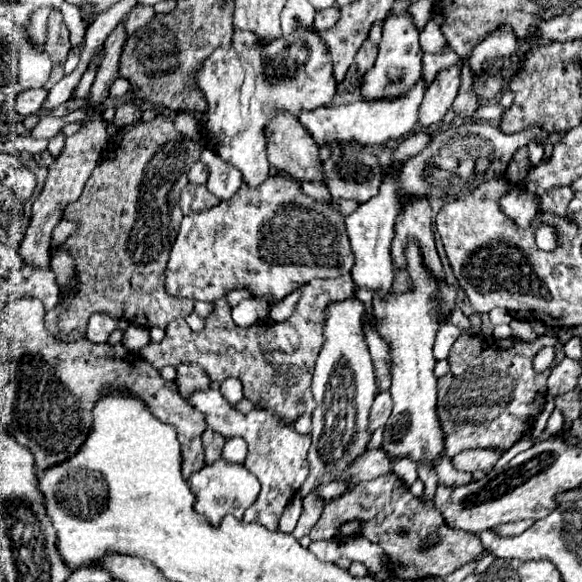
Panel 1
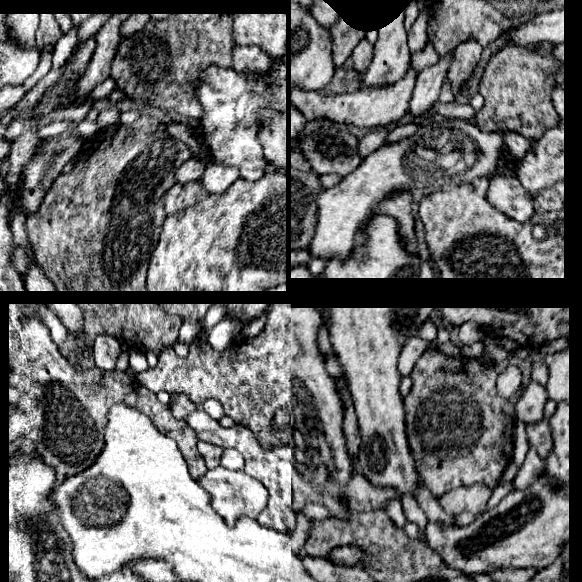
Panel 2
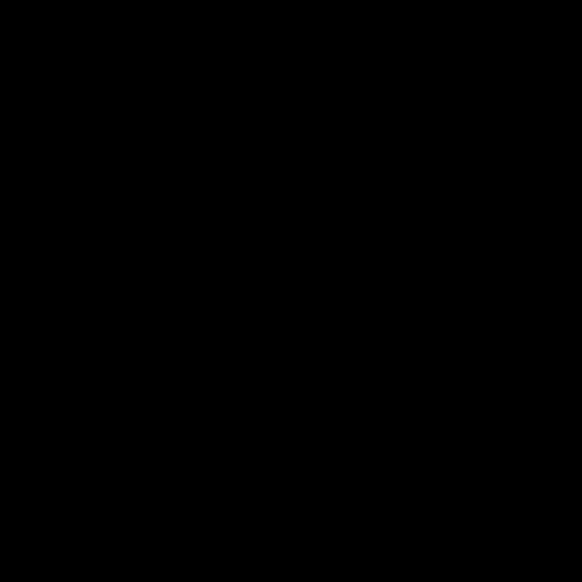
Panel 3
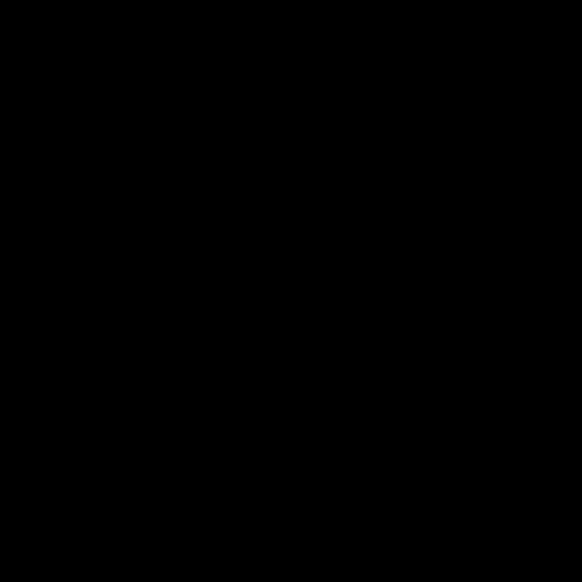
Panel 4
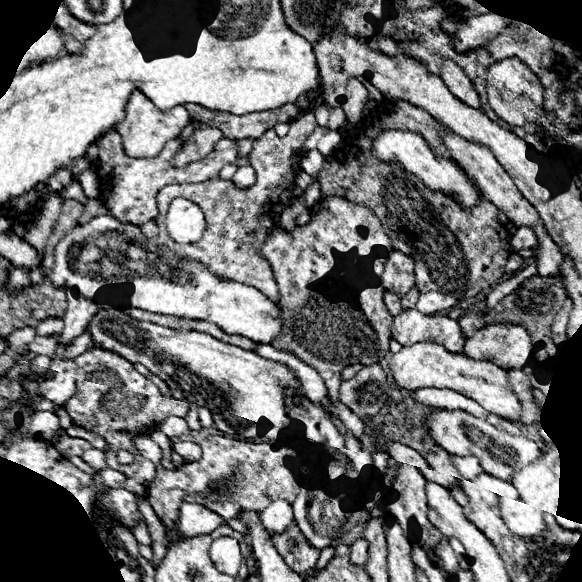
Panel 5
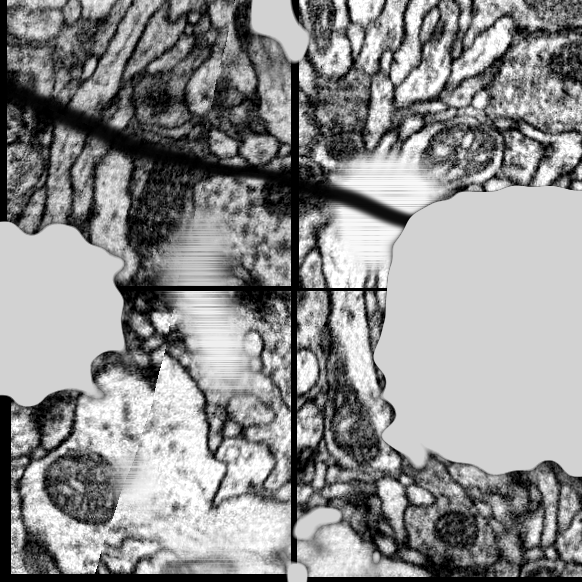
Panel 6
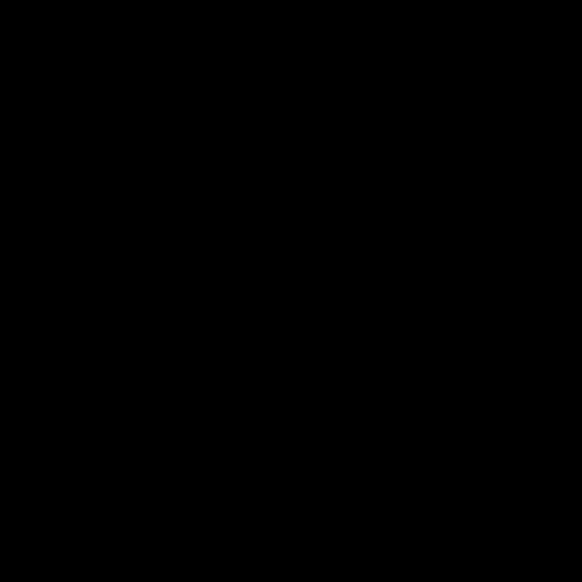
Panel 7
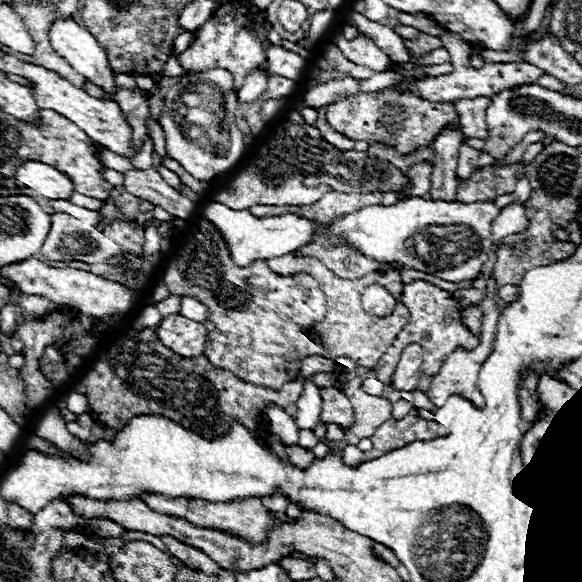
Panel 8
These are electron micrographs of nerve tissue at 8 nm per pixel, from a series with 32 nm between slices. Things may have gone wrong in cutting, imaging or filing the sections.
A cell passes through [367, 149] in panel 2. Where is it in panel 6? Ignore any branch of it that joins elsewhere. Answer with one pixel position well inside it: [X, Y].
[413, 125]

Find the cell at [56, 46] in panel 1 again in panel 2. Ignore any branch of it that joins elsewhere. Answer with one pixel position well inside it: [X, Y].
[49, 32]

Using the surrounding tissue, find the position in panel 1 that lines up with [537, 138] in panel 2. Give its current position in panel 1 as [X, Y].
[557, 138]

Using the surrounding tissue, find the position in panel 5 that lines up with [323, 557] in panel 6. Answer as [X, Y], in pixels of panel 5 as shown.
[12, 152]

